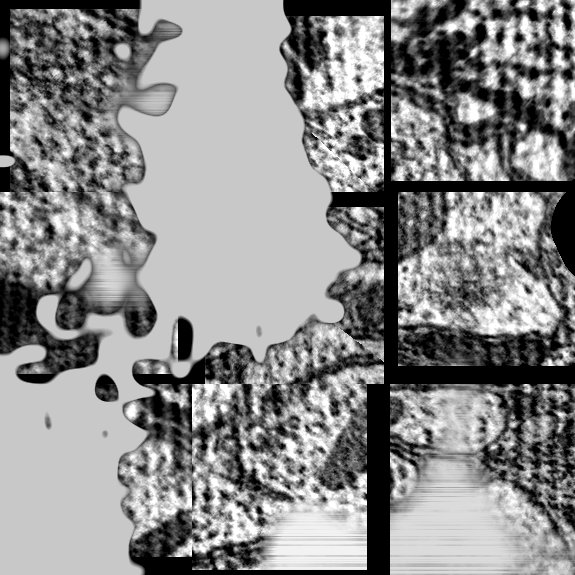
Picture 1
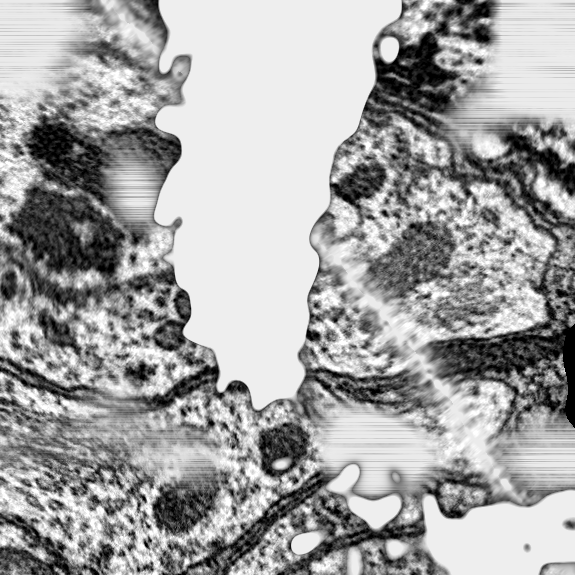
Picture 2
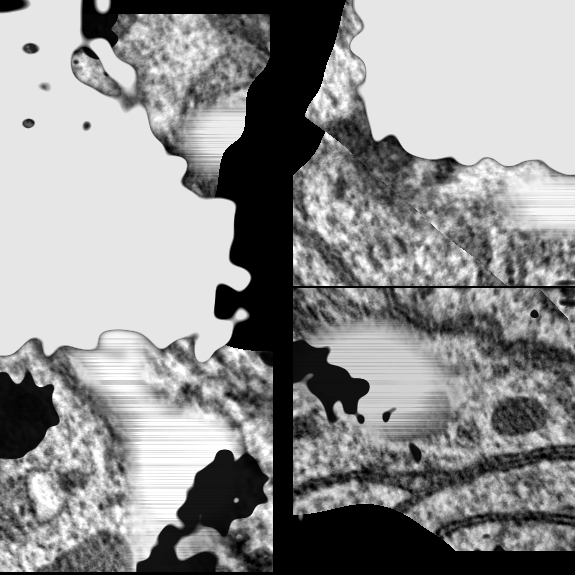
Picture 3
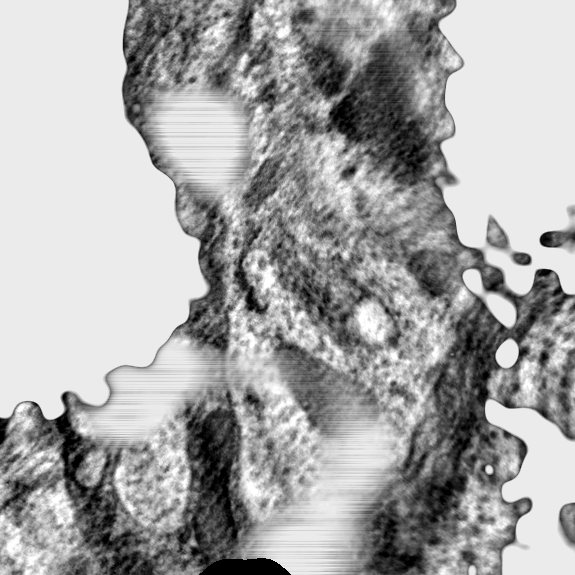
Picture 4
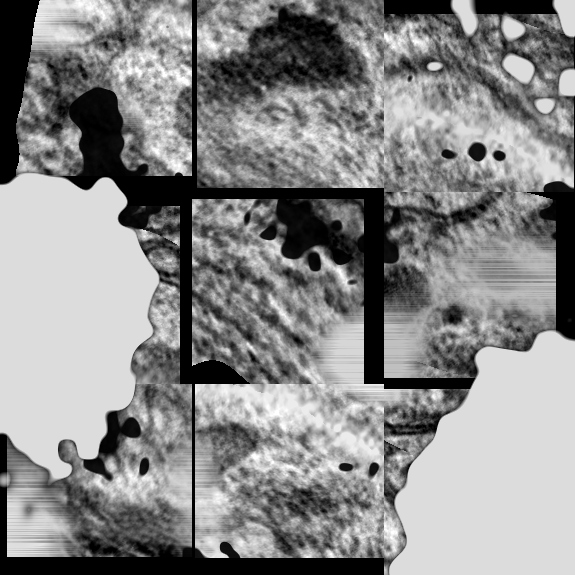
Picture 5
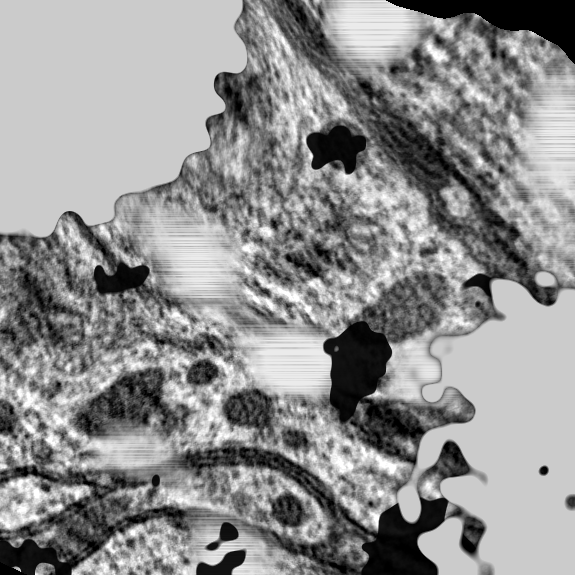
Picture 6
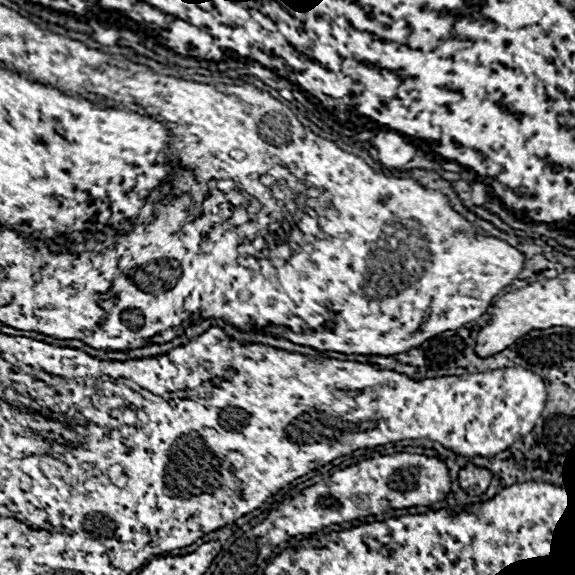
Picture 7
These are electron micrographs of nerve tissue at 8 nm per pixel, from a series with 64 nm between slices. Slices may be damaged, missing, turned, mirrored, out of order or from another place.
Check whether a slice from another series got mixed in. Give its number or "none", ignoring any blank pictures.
none

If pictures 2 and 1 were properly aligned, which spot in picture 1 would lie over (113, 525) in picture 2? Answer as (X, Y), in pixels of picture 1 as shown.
(107, 145)

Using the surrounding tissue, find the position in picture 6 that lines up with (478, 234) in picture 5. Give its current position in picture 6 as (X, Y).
(4, 454)

